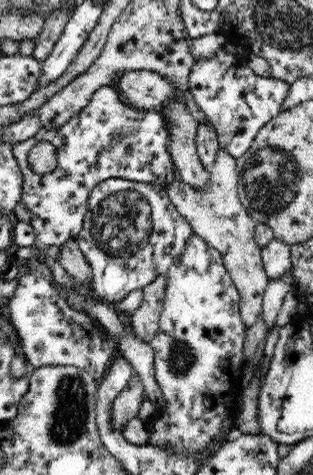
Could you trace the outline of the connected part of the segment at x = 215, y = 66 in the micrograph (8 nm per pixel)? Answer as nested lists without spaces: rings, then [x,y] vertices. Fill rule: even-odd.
[[[220,49],[212,59],[204,60],[204,62],[196,62],[191,70],[190,90],[192,90],[196,104],[200,106],[200,110],[206,114],[210,124],[215,128],[219,146],[238,159],[250,149],[254,137],[258,135],[258,130],[281,112],[284,99],[288,99],[291,84],[282,79],[276,79],[275,76],[268,78],[255,75],[244,62],[239,65],[238,59],[234,55],[225,53],[224,49]]]

